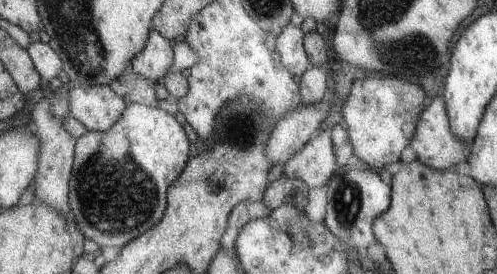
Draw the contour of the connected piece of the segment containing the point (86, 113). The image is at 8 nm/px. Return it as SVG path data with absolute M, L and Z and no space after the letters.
M98 84L86 87L74 85L69 89L67 97L69 99L69 116L79 121L90 132L104 132L111 128L125 108L124 100L114 94L108 85Z

